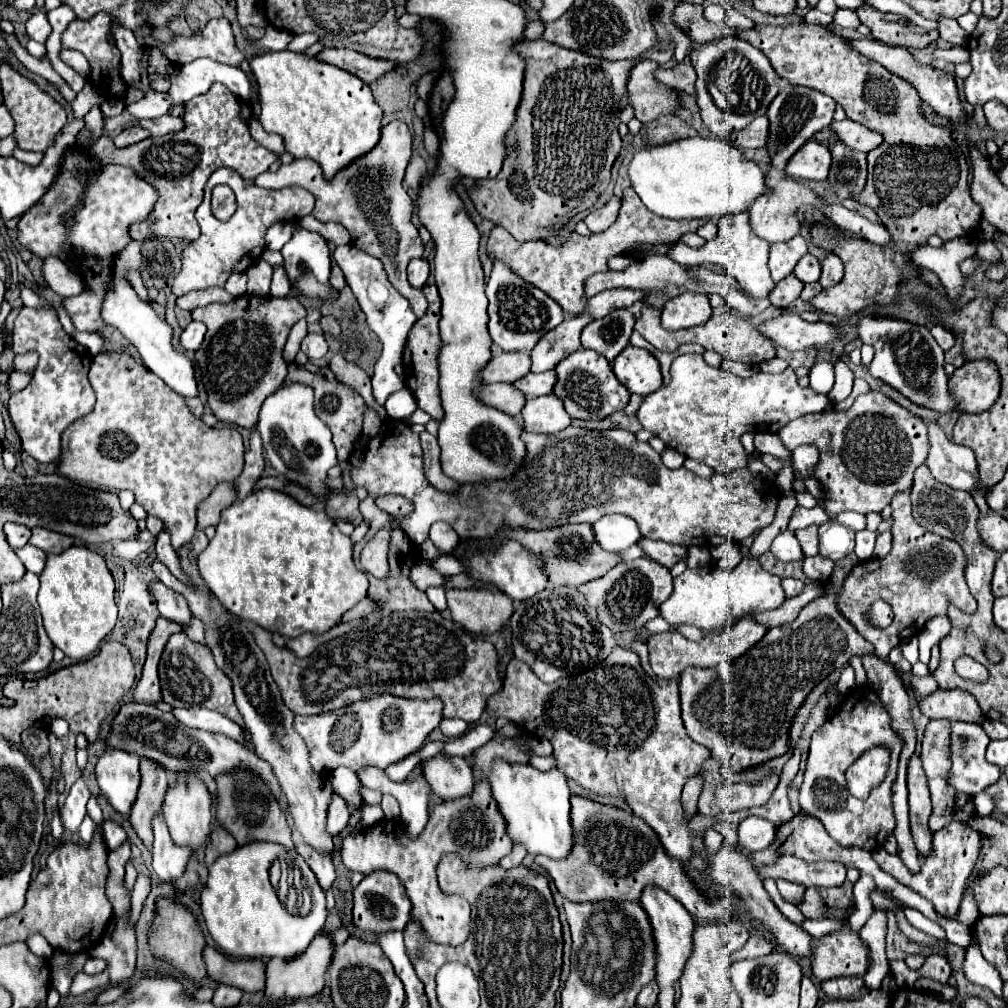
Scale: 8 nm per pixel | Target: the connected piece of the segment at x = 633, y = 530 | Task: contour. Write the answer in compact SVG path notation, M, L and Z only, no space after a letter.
M608 514L592 524L594 540L608 552L624 550L640 540L640 530L636 522L624 514Z

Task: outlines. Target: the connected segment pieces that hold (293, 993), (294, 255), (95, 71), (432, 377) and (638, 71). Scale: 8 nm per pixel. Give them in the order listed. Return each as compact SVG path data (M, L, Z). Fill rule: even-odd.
M318 934L310 942L310 948L302 956L296 956L290 962L272 958L266 964L266 990L264 990L264 994L270 1000L282 1000L282 998L288 998L288 1000L306 1000L306 998L316 996L324 988L324 974L326 974L326 968L330 964L332 952L334 952L332 950L332 938L326 936L326 934Z
M300 228L298 232L294 232L292 240L284 244L282 248L282 258L284 258L284 268L286 274L294 284L294 288L310 298L310 300L320 300L320 302L334 302L336 298L336 290L332 292L330 282L330 254L328 254L328 242L316 234L316 232L308 232L304 228Z
M104 12L96 14L94 18L86 20L86 22L84 20L72 20L68 24L68 28L64 30L64 34L62 34L62 48L80 50L88 58L88 62L92 66L92 84L98 90L102 90L106 96L118 98L126 90L126 86L120 80L120 58L116 56L114 46L110 46L108 40L106 40L108 30L110 30L110 16L104 14Z
M426 284L422 288L426 300L428 300L428 312L424 318L420 318L408 336L406 348L404 348L404 370L406 370L406 386L412 390L412 394L418 400L418 408L428 412L434 420L442 420L442 404L438 400L438 348L442 348L442 338L438 334L438 320L440 320L440 308L442 308L442 298L438 294L436 284Z
M642 60L632 68L628 80L630 104L636 110L636 118L644 124L654 122L658 116L674 114L682 108L680 94L656 80L656 68L658 64L654 60Z

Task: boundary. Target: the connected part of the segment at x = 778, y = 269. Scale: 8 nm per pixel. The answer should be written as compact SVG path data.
M798 234L788 242L780 242L770 246L770 262L768 268L772 272L772 280L784 280L786 276L792 274L794 266L798 264L798 260L808 252L808 244L806 240Z

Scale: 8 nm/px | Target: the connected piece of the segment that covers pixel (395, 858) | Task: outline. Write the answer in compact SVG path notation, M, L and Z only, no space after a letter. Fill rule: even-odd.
M488 780L474 786L474 794L460 800L442 802L432 808L430 820L418 838L408 838L400 820L380 820L378 824L350 834L342 842L342 862L364 876L376 870L388 870L400 878L408 898L412 900L412 920L422 928L426 940L434 944L462 944L472 930L472 908L462 896L444 894L438 888L436 864L444 852L458 852L468 864L498 864L504 854L512 850L512 840L506 832L506 820L498 814ZM490 854L490 856L480 856Z

